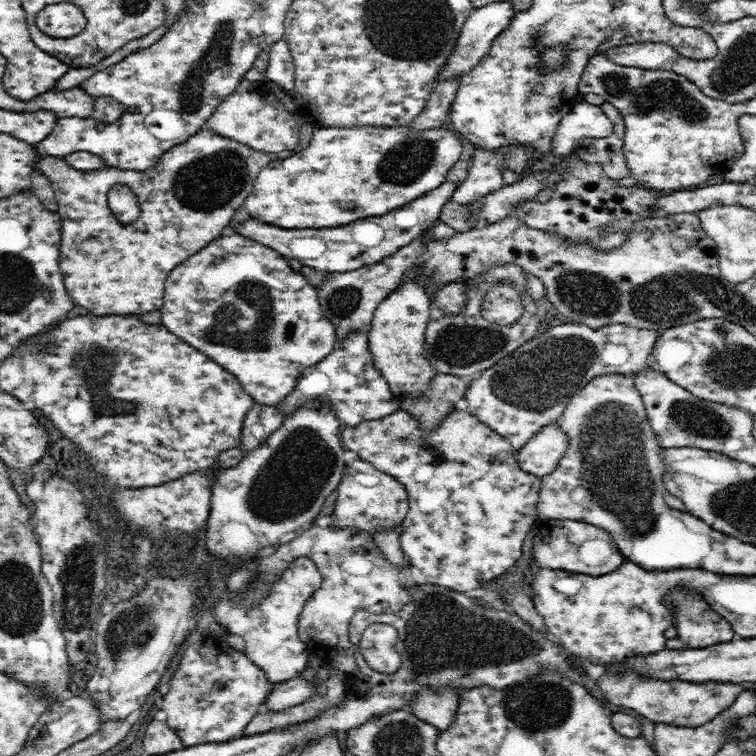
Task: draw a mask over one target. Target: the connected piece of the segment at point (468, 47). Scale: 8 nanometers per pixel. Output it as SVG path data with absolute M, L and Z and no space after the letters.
M510 1L492 2L486 4L486 7L475 9L471 16L468 16L468 20L466 20L464 27L459 32L460 36L458 36L451 58L438 70L436 82L451 79L452 77L462 78L467 72L470 72L490 52L494 40L501 34L502 30L510 27L512 20L515 20L516 14L517 12L514 12Z

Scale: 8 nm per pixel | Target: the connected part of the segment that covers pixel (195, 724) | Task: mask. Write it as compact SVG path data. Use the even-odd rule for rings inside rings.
M203 634L185 650L180 664L170 681L170 689L163 696L160 708L166 712L166 724L176 731L184 748L198 744L222 743L230 741L246 728L246 725L258 712L271 691L266 673L252 663L244 651L235 650L222 638L216 635Z

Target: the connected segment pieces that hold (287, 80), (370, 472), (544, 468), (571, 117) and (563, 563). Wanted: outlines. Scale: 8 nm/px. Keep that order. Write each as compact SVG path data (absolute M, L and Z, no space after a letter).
M278 40L267 52L270 53L270 60L264 73L267 81L275 82L291 95L294 92L295 68L286 40Z
M359 459L348 465L348 472L344 474L338 486L333 526L340 530L360 529L372 535L381 529L394 529L401 525L408 508L408 494L403 484L377 470L366 460Z
M557 421L544 426L517 452L517 464L526 473L544 477L560 463L568 448L568 436Z
M576 102L563 117L551 142L551 151L556 156L575 152L578 142L584 138L603 139L614 134L614 122L603 113L602 107Z
M540 519L534 525L536 538L531 548L533 560L540 568L562 569L592 576L616 570L624 561L614 537L604 528L576 520Z

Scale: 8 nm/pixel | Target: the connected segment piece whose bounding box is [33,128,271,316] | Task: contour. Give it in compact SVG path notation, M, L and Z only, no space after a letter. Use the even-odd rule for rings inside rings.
M208 128L200 129L188 140L167 150L154 166L145 171L122 170L118 167L81 171L68 165L63 157L39 155L33 162L35 172L51 184L59 204L57 211L61 216L62 235L59 267L69 296L96 316L140 316L144 312L160 310L165 280L173 268L222 235L236 210L250 196L258 173L270 161L267 152L254 150L228 136L214 134ZM118 183L132 189L141 210L134 222L124 225L106 203L108 191Z

